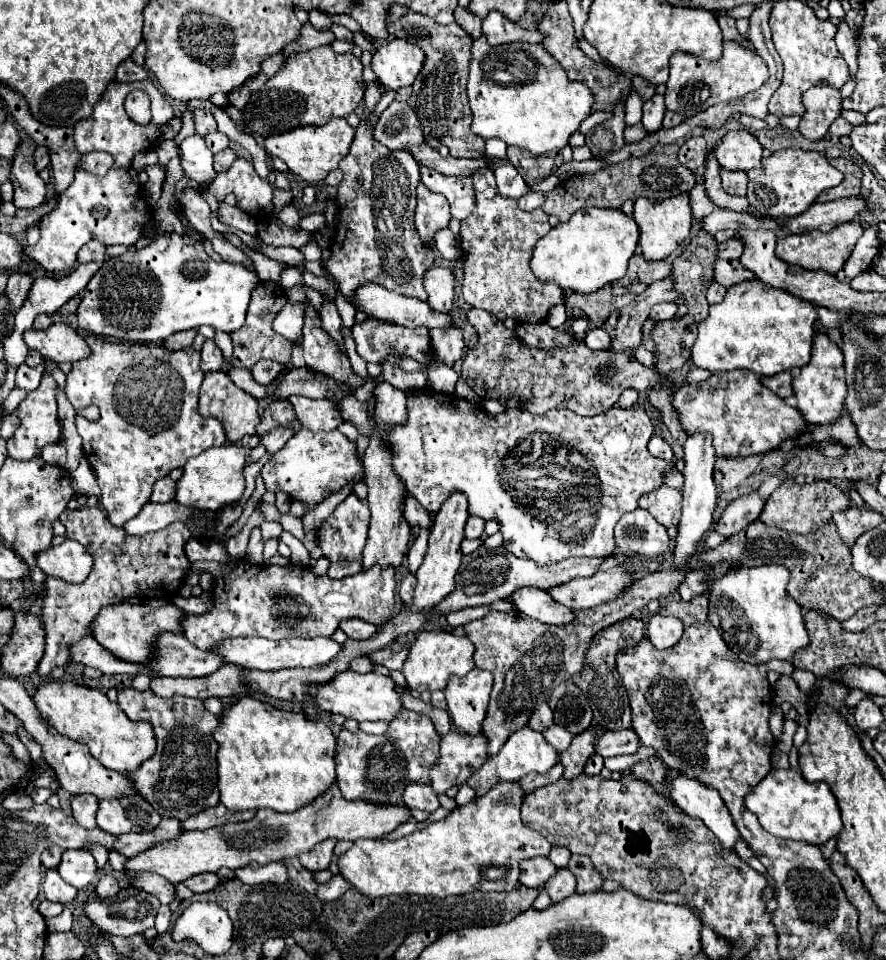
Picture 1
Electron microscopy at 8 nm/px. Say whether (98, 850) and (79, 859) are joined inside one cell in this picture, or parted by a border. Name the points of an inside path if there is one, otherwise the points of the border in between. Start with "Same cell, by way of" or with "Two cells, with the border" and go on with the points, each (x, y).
Two cells, with the border (85, 849), (87, 850), (87, 852), (90, 852), (92, 856), (94, 856), (97, 868), (99, 868), (101, 872)

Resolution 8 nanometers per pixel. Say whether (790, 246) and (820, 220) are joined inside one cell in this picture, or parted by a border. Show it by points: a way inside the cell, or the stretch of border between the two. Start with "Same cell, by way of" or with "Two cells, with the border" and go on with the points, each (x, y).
Two cells, with the border (788, 233), (803, 234), (804, 232), (811, 231), (830, 232), (830, 230), (837, 228), (840, 224), (844, 224), (844, 222), (851, 222), (856, 220)

